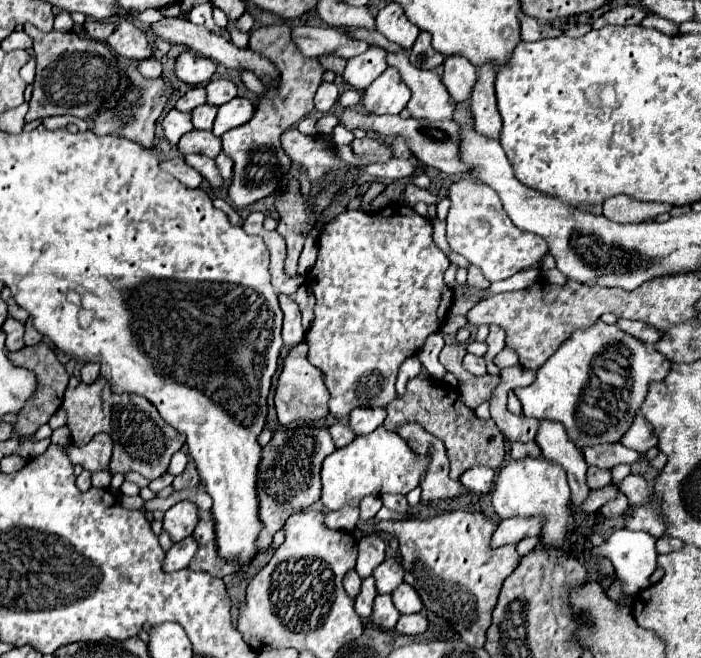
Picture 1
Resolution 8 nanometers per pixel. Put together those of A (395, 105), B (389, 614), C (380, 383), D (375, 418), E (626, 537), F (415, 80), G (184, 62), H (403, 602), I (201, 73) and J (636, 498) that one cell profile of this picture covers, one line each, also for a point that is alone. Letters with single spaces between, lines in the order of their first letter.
A
B
C
D
E
F
G I
H
J

